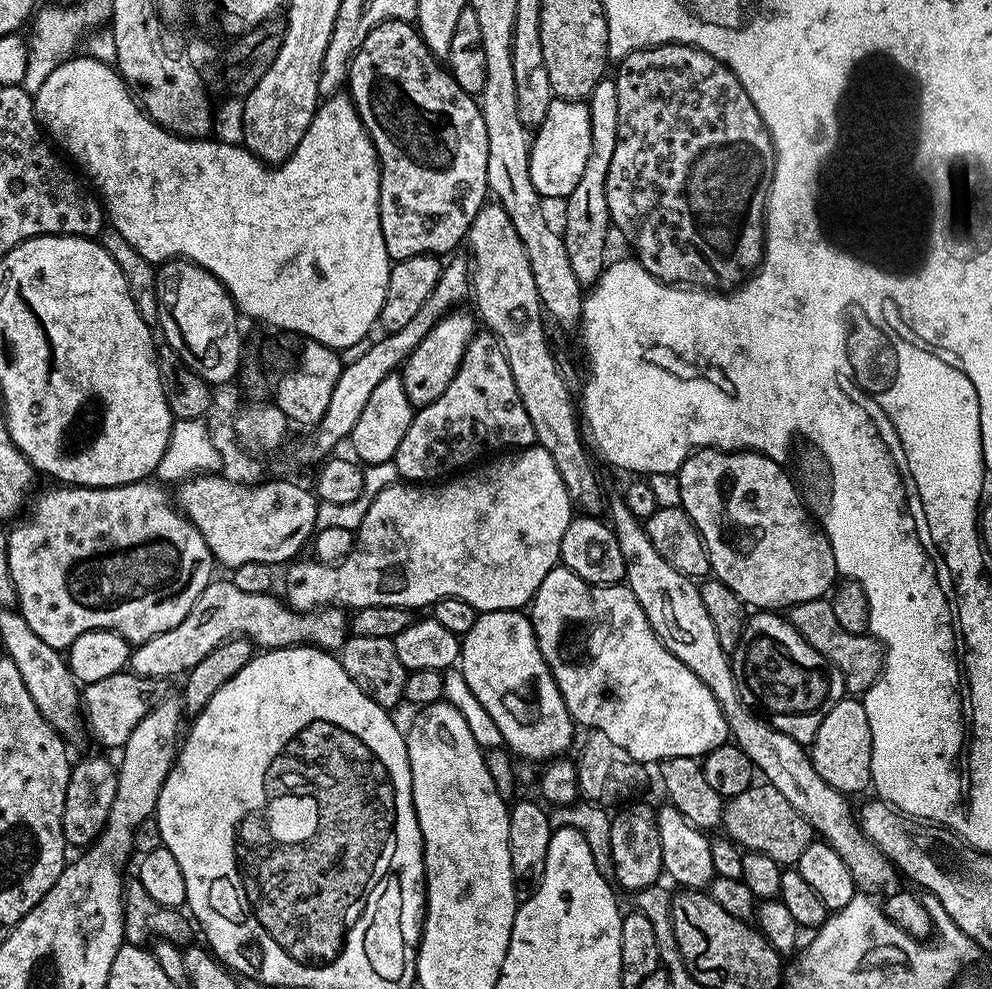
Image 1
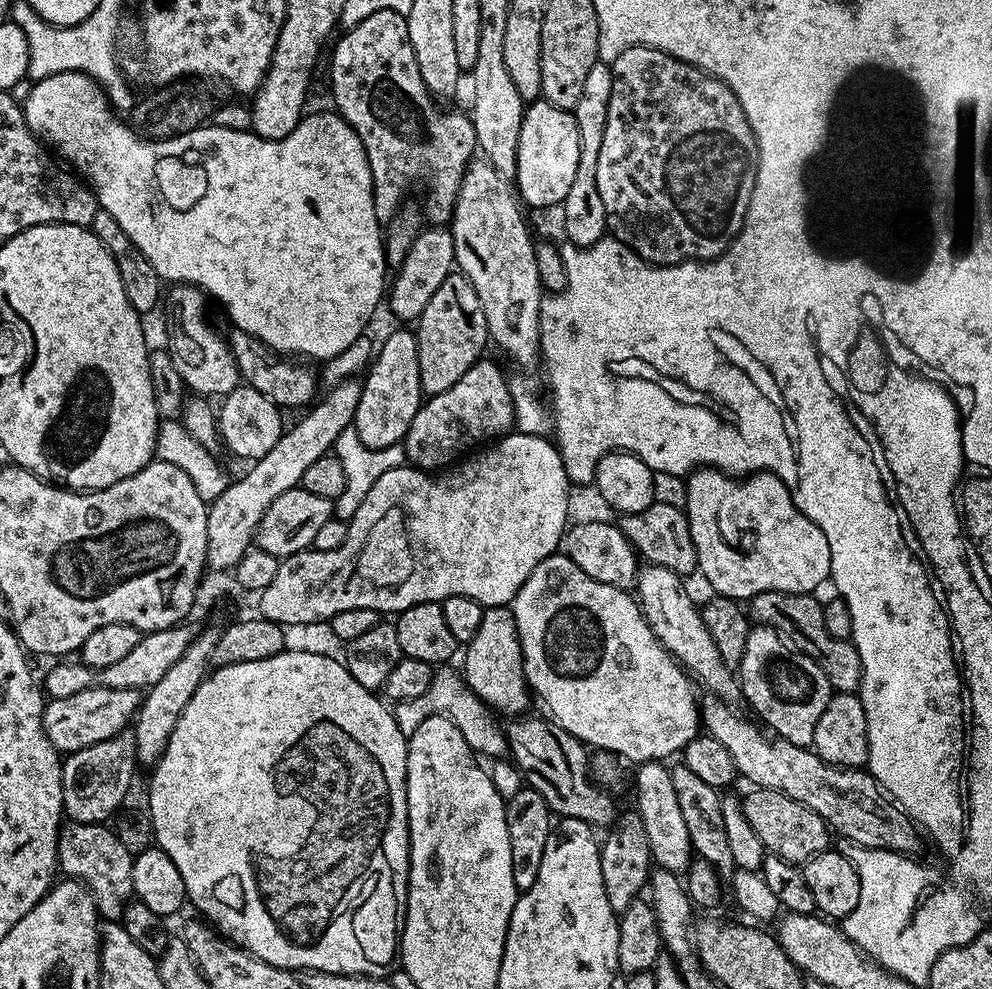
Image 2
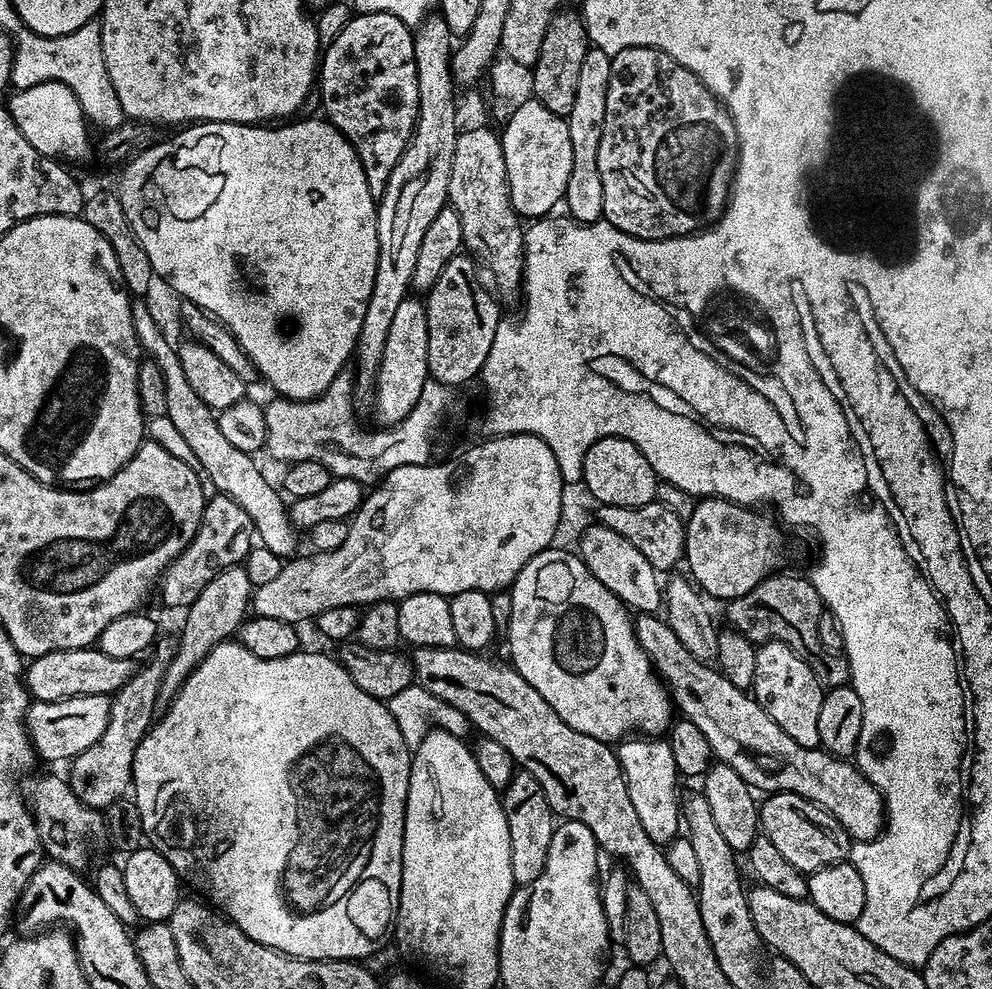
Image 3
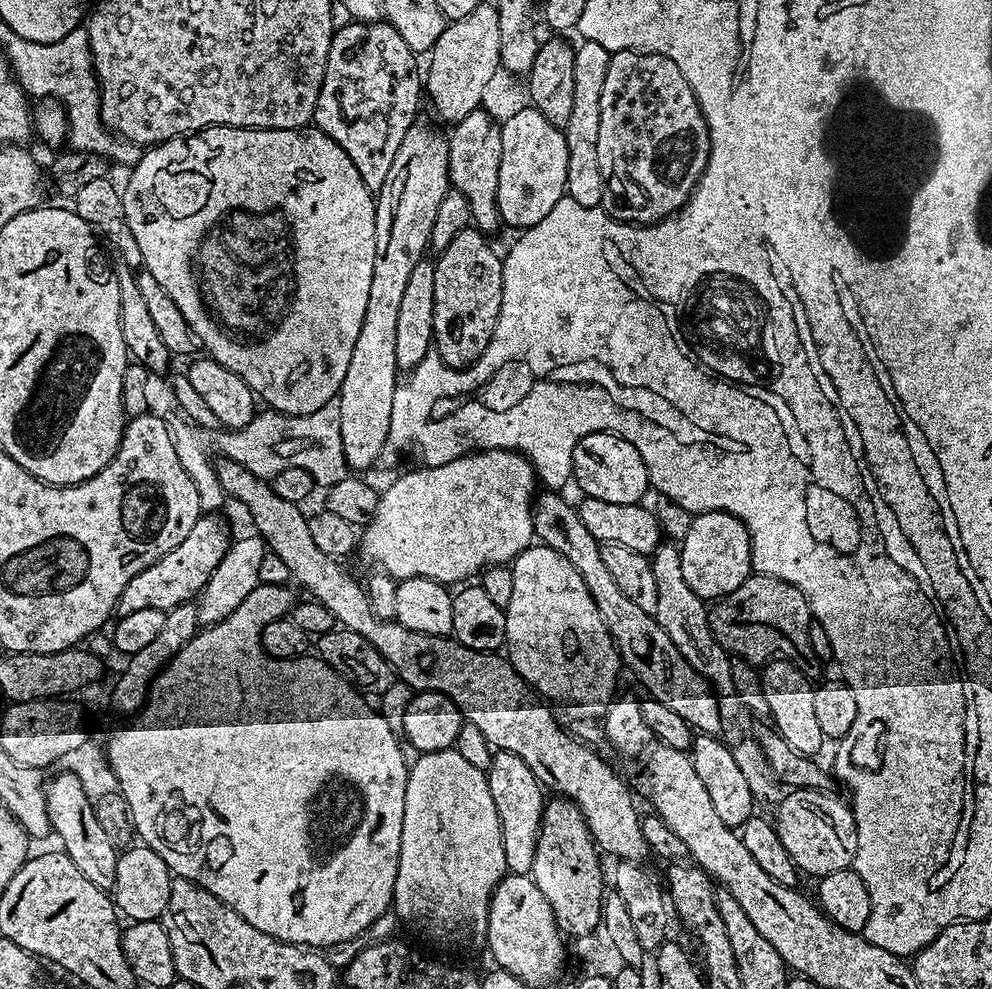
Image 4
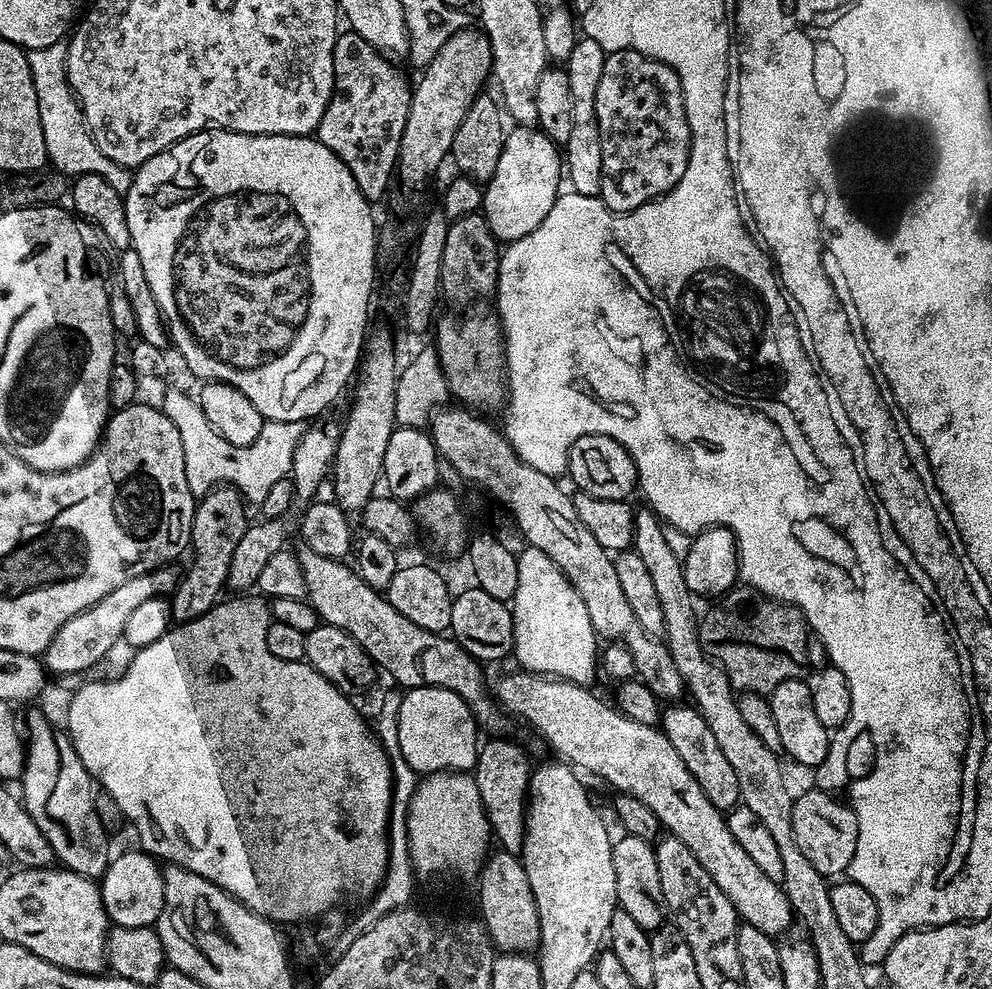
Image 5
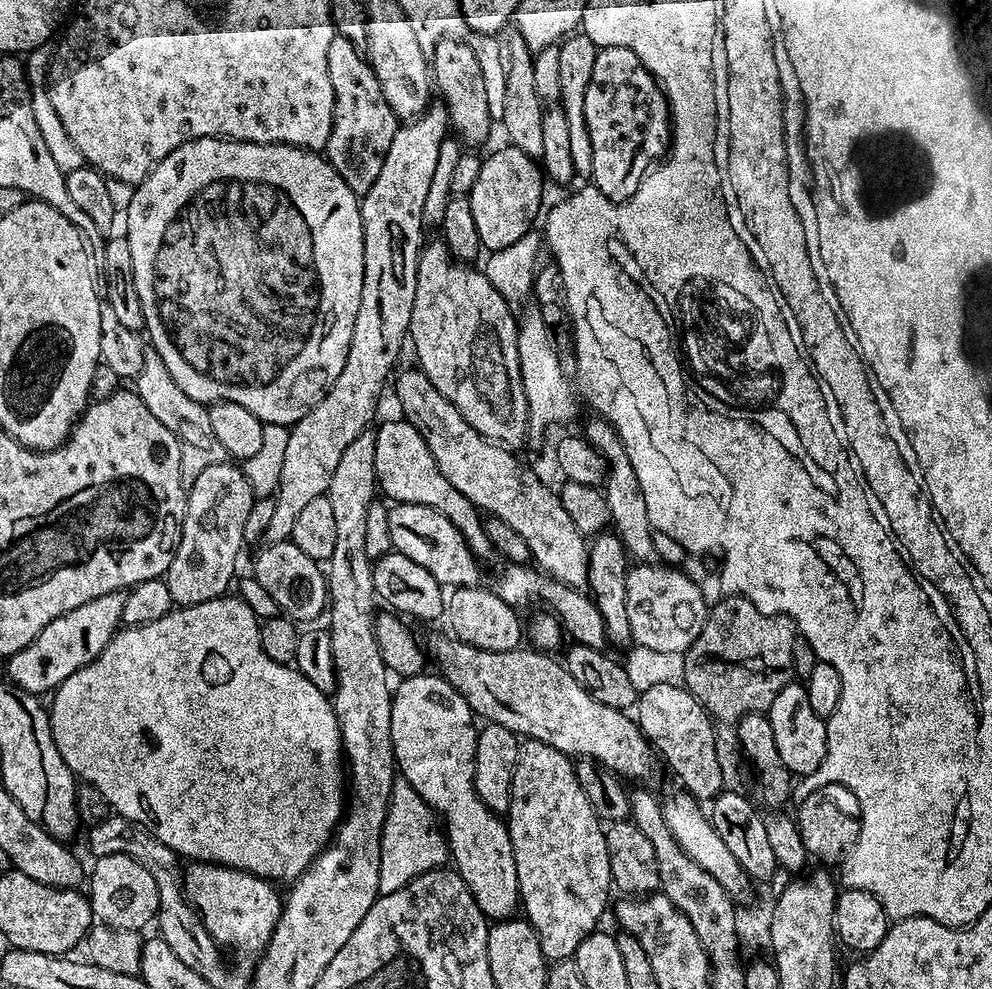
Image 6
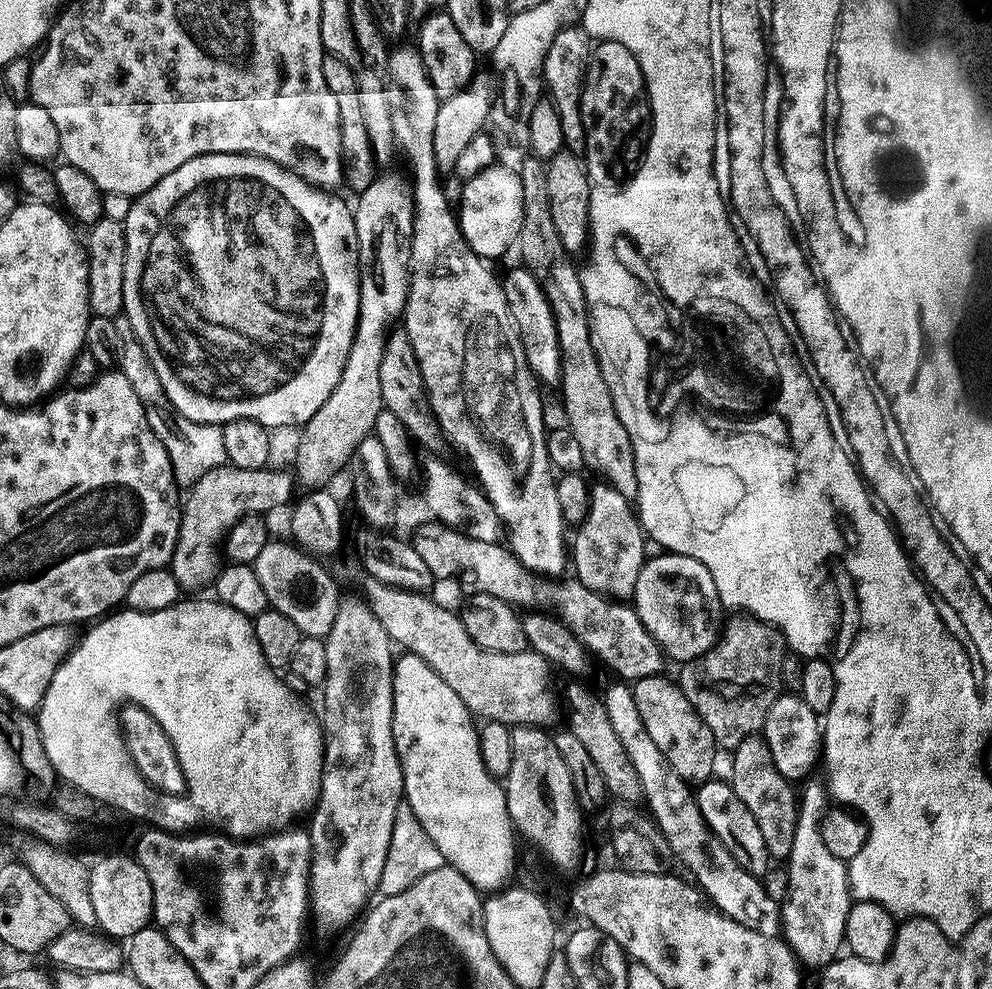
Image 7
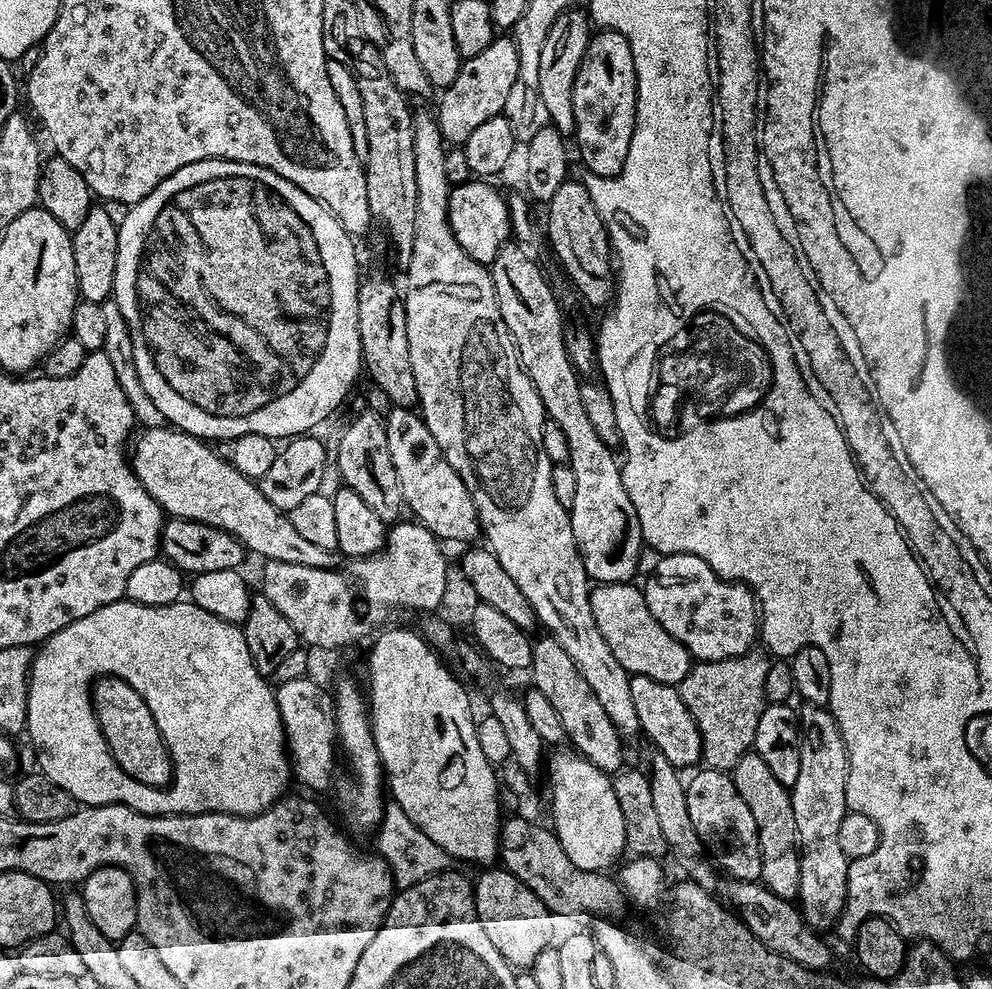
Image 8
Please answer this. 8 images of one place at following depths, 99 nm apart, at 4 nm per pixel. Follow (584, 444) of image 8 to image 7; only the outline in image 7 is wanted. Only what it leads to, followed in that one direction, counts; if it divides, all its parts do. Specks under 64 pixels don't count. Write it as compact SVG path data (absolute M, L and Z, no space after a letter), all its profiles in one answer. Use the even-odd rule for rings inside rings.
M517 266L502 276L506 306L510 310L510 318L514 318L514 326L520 335L520 341L526 354L528 369L541 385L560 383L560 351L558 336L554 330L554 314L550 310L550 302L546 302L546 294L542 294L542 286L534 274L523 266ZM596 483L590 488L586 518L575 529L576 537L573 540L571 537L570 540L570 564L573 569L576 567L574 576L582 586L613 600L628 602L634 594L634 586L638 586L638 574L642 574L642 566L646 559L646 551L644 552L646 537L640 526L640 518L636 515L629 499L618 494L618 490L614 490L608 484Z

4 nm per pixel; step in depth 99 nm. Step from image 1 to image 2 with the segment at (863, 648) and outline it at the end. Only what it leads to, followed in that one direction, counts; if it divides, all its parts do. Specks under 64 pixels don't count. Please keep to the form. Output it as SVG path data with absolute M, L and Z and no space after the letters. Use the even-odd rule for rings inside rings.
M763 592L750 601L750 616L757 625L776 629L799 651L812 657L820 669L828 676L836 692L859 693L864 677L862 658L856 645L849 640L833 640L823 622L824 604L812 594L786 594L785 592Z

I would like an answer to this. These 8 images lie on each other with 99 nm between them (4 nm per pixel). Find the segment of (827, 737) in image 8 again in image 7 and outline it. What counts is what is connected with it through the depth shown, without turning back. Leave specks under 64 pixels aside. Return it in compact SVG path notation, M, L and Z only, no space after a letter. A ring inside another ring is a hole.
M823 783L807 784L798 796L800 813L794 830L794 846L790 846L786 861L788 889L780 900L780 930L784 943L805 969L823 970L845 947L846 914L850 912L854 897L848 885L847 863L834 858L826 842L822 842L820 819L829 807L829 793Z

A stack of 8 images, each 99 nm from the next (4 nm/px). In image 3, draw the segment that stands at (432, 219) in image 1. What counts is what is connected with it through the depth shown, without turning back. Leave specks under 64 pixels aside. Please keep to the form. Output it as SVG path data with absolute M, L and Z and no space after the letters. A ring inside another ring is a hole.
M361 12L333 38L327 41L318 69L318 96L324 103L323 115L329 124L354 146L366 174L373 198L384 195L386 182L412 137L418 118L418 78L414 62L414 32L409 25L389 12Z

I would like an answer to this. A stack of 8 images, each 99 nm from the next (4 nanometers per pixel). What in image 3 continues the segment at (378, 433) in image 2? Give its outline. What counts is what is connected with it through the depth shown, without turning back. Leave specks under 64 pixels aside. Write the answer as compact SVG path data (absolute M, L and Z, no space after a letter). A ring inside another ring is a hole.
M409 294L394 313L390 331L386 337L386 350L382 350L382 366L376 375L376 391L371 401L372 416L381 429L394 427L414 410L422 394L422 386L429 380L427 346L429 327L425 301L419 295Z

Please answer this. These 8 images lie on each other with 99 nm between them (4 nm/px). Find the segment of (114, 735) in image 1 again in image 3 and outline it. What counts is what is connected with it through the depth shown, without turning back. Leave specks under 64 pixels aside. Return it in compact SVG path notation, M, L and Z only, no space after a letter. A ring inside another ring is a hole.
M75 696L65 700L37 700L28 705L28 736L32 740L37 757L43 760L71 762L82 750L90 750L106 722L110 722L111 699L106 696Z

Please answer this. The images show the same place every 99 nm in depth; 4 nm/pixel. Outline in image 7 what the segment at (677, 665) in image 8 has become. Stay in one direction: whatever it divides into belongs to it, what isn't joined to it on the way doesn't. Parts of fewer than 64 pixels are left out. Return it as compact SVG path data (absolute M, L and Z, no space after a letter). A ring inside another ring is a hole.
M427 523L417 530L416 537L411 537L410 542L418 550L422 562L430 566L437 581L460 580L465 593L490 594L520 610L543 610L555 614L595 659L597 656L610 671L620 675L617 677L621 681L635 682L655 676L663 669L660 667L666 664L666 657L642 626L631 603L592 592L575 578L537 576L524 568L503 543L474 540L442 523Z

